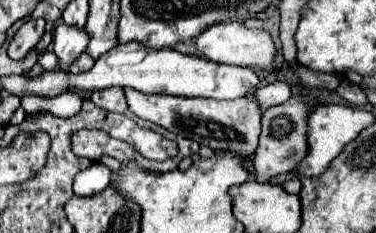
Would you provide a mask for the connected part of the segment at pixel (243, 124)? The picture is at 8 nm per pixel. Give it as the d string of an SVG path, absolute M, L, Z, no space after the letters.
M126 88L124 94L126 94L130 112L134 112L138 118L158 124L178 136L196 140L200 146L206 144L212 150L236 150L236 152L246 152L246 154L254 154L254 150L258 146L260 114L262 112L260 112L260 106L256 104L256 100L252 100L252 98L240 98L240 100L232 100L232 102L216 102L210 98L184 98L184 96L180 98L180 96L172 96L172 94L144 94L144 92L136 92L132 88Z

